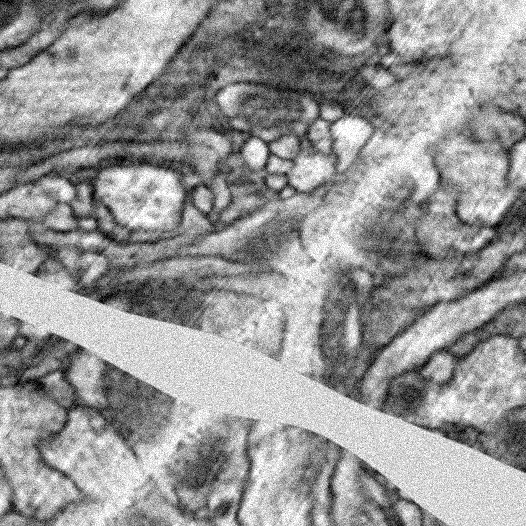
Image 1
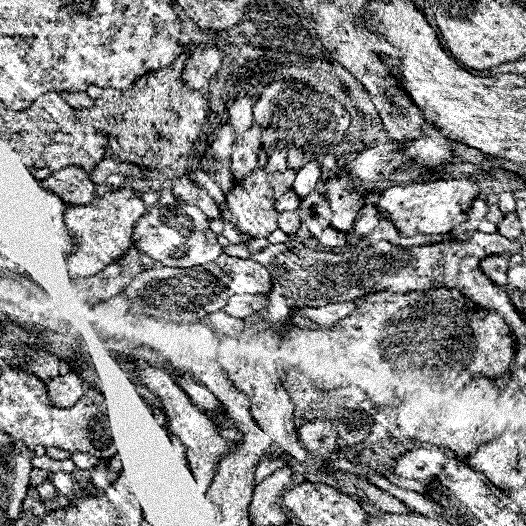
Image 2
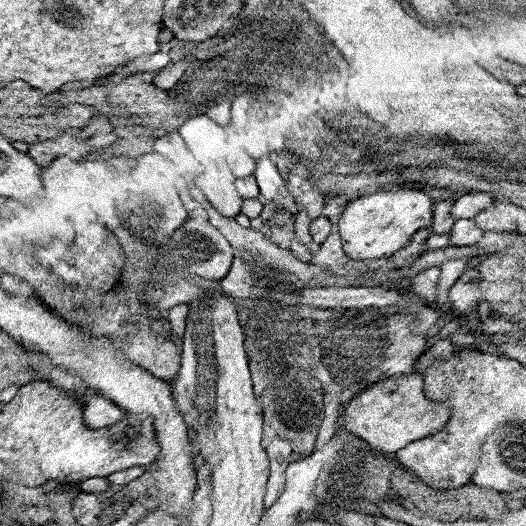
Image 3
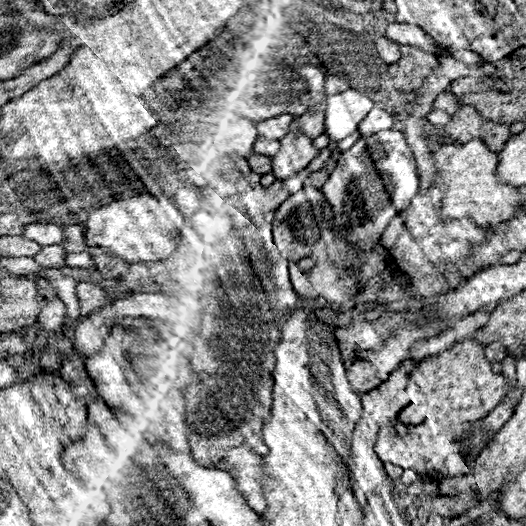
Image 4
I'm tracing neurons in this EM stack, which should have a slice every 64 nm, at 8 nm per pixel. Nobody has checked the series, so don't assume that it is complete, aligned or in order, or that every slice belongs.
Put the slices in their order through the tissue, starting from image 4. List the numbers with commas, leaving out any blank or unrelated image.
4, 3, 1, 2

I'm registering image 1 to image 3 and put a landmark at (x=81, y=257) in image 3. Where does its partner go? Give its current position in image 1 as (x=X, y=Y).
(x=456, y=232)

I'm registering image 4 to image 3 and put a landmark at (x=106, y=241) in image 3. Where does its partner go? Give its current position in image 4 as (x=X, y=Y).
(x=401, y=222)

